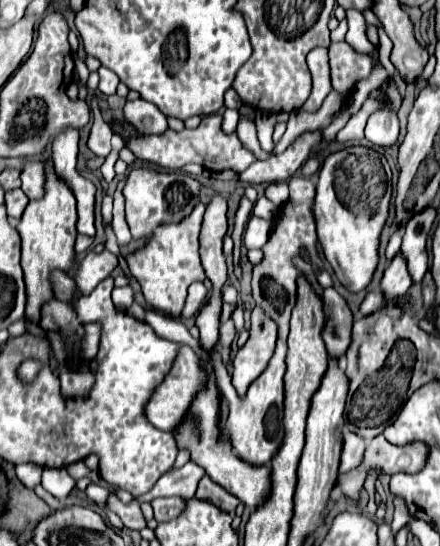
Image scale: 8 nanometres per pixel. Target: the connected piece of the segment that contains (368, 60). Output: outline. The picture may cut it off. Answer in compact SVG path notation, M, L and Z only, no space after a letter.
M331 43L329 63L333 89L339 93L351 93L373 71L373 57L357 53L349 43Z

